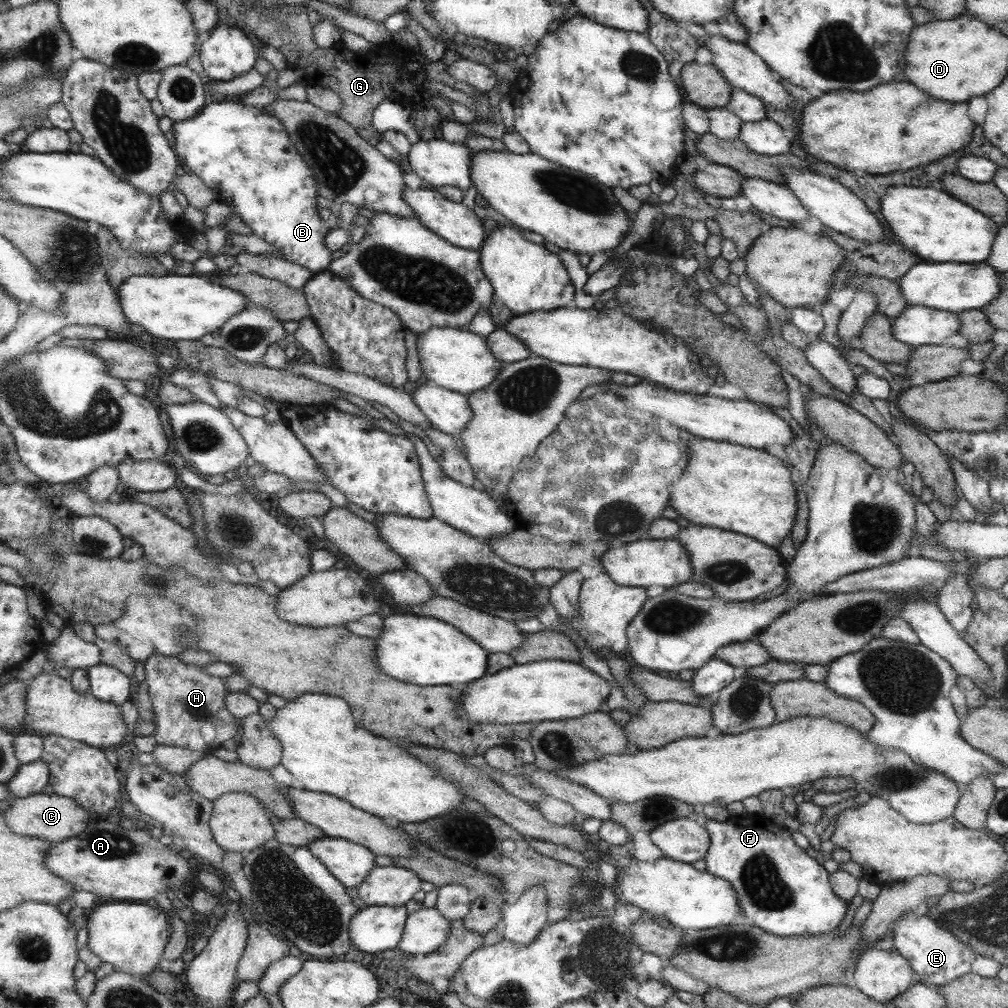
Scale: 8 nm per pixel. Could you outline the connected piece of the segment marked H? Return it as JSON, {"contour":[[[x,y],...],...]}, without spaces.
{"contour":[[[154,654],[144,661],[144,682],[147,684],[151,708],[155,715],[155,733],[152,736],[157,745],[181,747],[211,755],[222,742],[233,739],[239,732],[239,721],[225,709],[225,694],[229,689],[225,687],[224,678],[209,676],[201,668],[201,665],[184,663],[175,655]]]}

